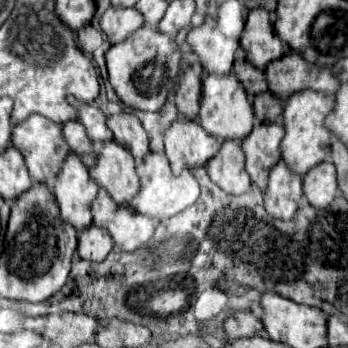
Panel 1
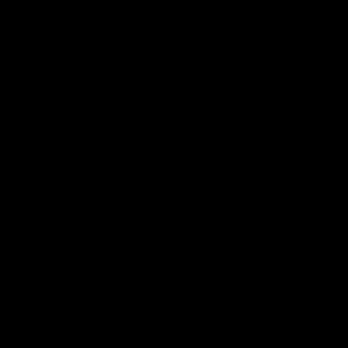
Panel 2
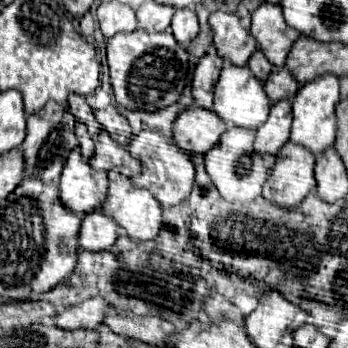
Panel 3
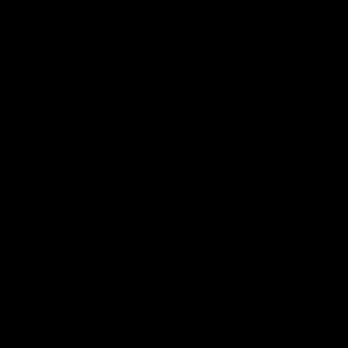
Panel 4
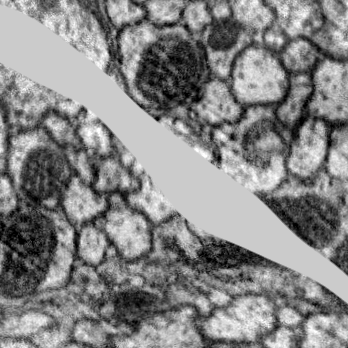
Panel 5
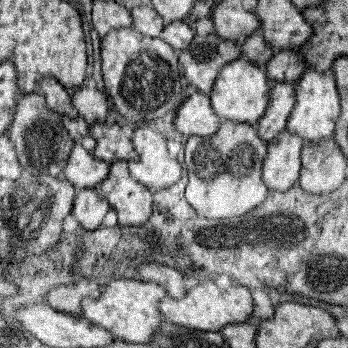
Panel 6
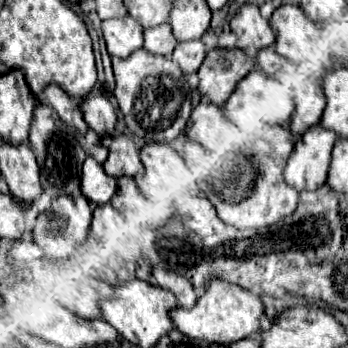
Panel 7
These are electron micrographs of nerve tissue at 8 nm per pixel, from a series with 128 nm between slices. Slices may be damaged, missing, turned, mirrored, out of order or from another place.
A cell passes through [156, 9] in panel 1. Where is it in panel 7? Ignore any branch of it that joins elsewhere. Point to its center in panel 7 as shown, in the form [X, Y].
[159, 41]

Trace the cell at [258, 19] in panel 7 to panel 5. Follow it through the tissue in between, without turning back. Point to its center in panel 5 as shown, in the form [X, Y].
[250, 11]

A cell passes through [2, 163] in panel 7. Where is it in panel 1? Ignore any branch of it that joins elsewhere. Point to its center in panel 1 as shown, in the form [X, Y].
[9, 173]

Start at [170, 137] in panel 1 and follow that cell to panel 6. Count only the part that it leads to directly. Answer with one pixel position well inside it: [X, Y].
[196, 119]

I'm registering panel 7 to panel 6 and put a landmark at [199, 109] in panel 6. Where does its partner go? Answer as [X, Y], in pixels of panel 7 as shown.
[208, 128]

